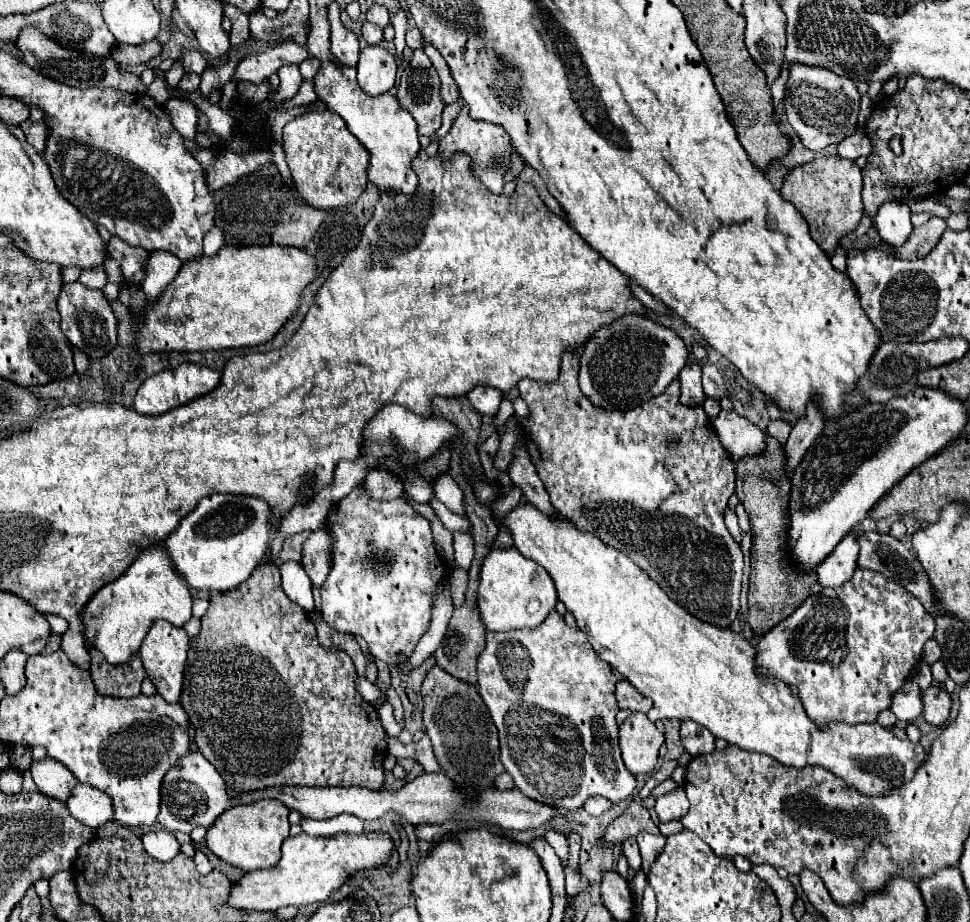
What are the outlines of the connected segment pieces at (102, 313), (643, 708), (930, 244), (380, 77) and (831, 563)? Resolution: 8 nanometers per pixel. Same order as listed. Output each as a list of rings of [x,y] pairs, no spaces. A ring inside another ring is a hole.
[[[80,281],[64,283],[62,293],[58,297],[58,311],[62,317],[62,331],[66,333],[70,343],[78,347],[82,353],[86,353],[90,359],[104,357],[108,351],[116,347],[116,317],[106,295],[100,289],[88,289]]]
[[[630,681],[616,683],[616,701],[620,709],[628,709],[632,713],[648,713],[652,709],[652,701],[638,693],[638,689]]]
[[[932,217],[926,225],[922,225],[920,229],[914,229],[908,243],[904,247],[898,247],[896,251],[900,253],[900,257],[906,257],[906,259],[918,259],[918,257],[924,257],[926,253],[930,253],[938,239],[942,237],[942,233],[948,229],[946,221],[940,219],[940,217]]]
[[[368,45],[366,49],[362,49],[356,69],[362,91],[372,97],[382,95],[394,87],[396,59],[388,49],[380,45]]]
[[[852,531],[848,537],[836,545],[836,549],[820,563],[816,569],[818,573],[818,583],[822,589],[832,589],[838,585],[844,585],[852,579],[852,573],[856,569],[856,557],[858,557],[858,543],[856,543],[856,533]]]

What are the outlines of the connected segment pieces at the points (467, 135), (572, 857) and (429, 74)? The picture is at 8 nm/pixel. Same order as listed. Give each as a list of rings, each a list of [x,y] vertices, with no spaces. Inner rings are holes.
[[[462,107],[450,131],[440,139],[438,155],[442,157],[442,161],[452,161],[454,153],[458,151],[464,151],[470,157],[470,171],[478,181],[482,181],[492,193],[502,193],[504,175],[512,169],[512,153],[514,153],[512,141],[502,127],[486,123],[486,121],[474,121],[472,117],[468,117],[468,109]]]
[[[568,833],[568,867],[576,873],[580,873],[580,835],[578,833]]]
[[[422,49],[414,51],[410,65],[404,69],[396,97],[414,117],[418,133],[432,137],[440,127],[444,103],[440,99],[440,77]]]

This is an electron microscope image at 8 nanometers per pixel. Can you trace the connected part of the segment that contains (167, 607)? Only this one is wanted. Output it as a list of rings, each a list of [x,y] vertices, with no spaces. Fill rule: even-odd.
[[[162,545],[144,549],[140,557],[116,581],[98,589],[80,611],[80,621],[84,625],[84,647],[88,651],[98,649],[110,665],[128,663],[138,653],[140,643],[154,621],[164,619],[174,627],[184,627],[190,617],[190,589],[184,579],[172,569]]]

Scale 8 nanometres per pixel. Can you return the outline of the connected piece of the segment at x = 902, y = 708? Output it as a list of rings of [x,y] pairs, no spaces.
[[[906,681],[900,687],[900,693],[896,693],[896,697],[892,697],[890,711],[896,715],[898,721],[910,723],[916,717],[920,717],[920,713],[922,713],[920,705],[922,705],[922,701],[920,701],[920,687],[914,681]]]

